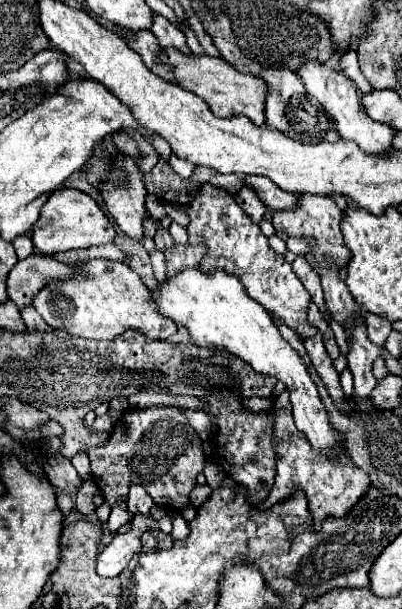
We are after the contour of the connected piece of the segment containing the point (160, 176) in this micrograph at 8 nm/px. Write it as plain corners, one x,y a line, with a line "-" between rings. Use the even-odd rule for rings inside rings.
160,159
158,165
150,175
144,175
144,183
150,195
178,205
178,207
188,207
198,191
202,189
204,183
210,183
214,187
220,187
224,191
230,191
232,195
238,193
244,185
244,177
240,175
222,175
214,171
212,167
196,167
194,175
190,179
182,179
170,165
168,161

